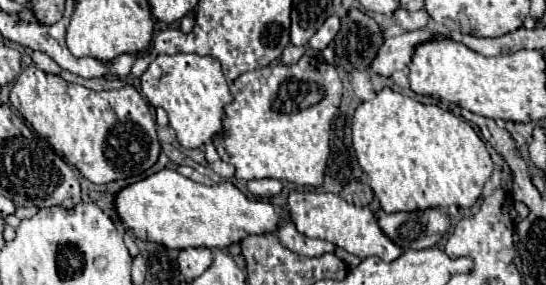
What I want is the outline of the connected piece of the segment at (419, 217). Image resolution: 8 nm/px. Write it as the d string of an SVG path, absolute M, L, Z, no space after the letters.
M425 209L413 213L383 213L379 215L379 227L391 237L399 247L407 249L429 249L441 241L451 223L447 213L441 209Z

